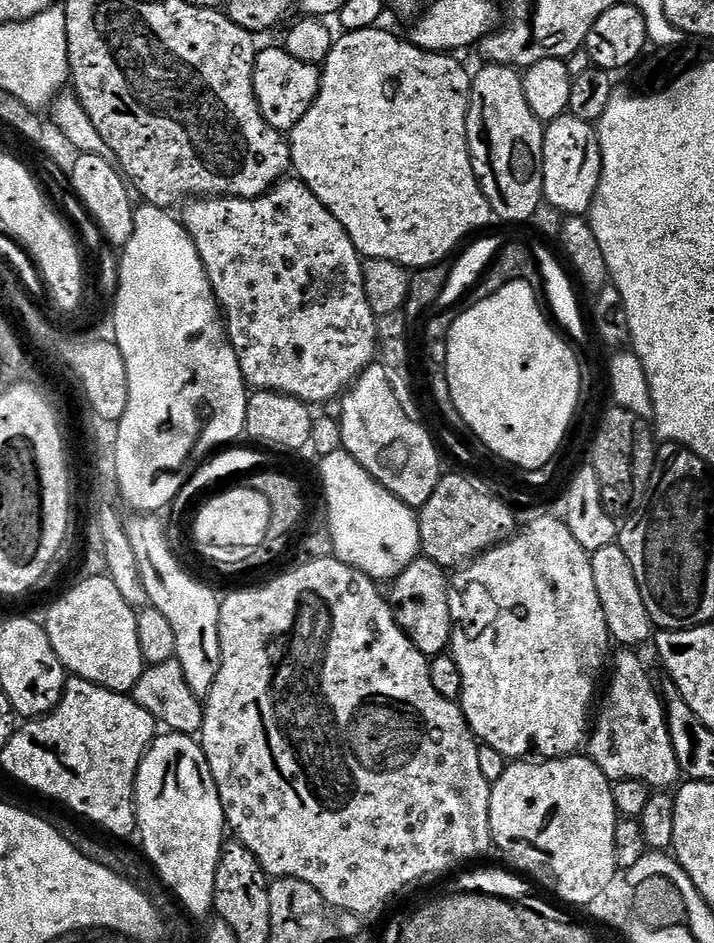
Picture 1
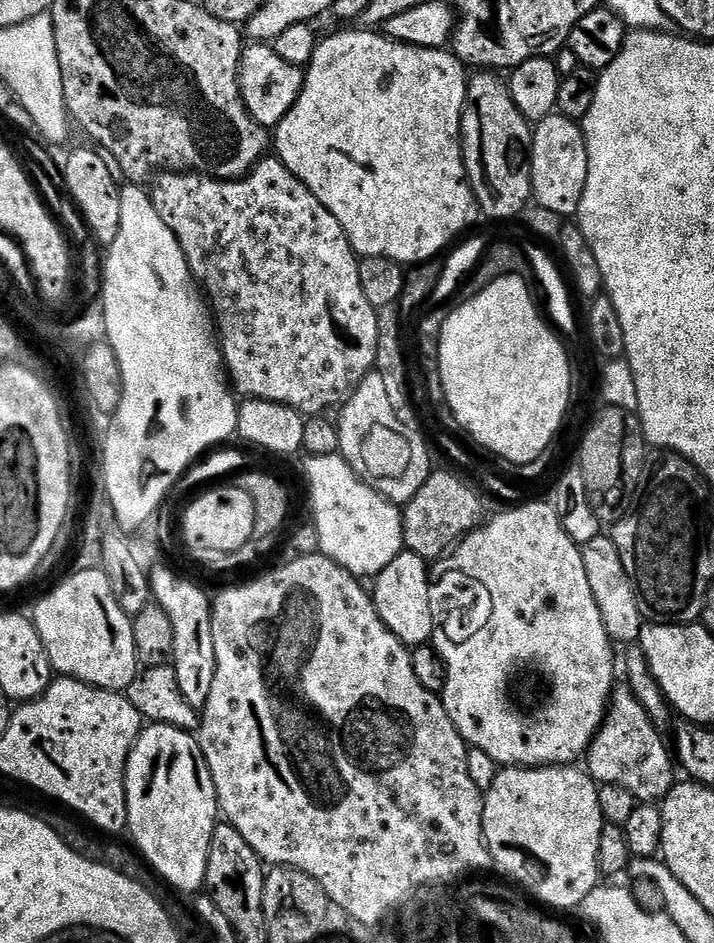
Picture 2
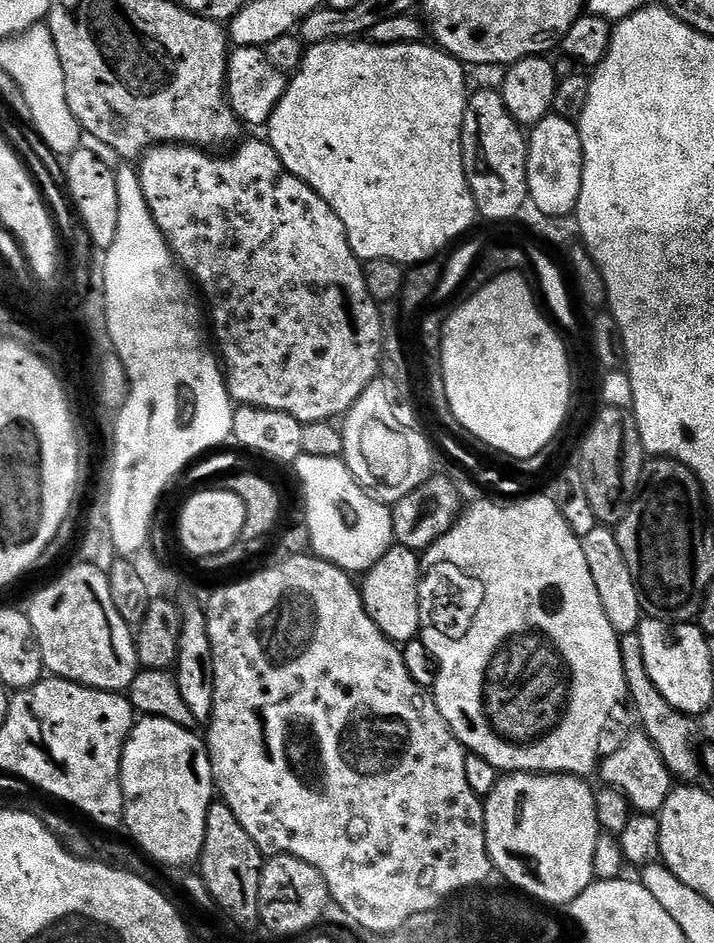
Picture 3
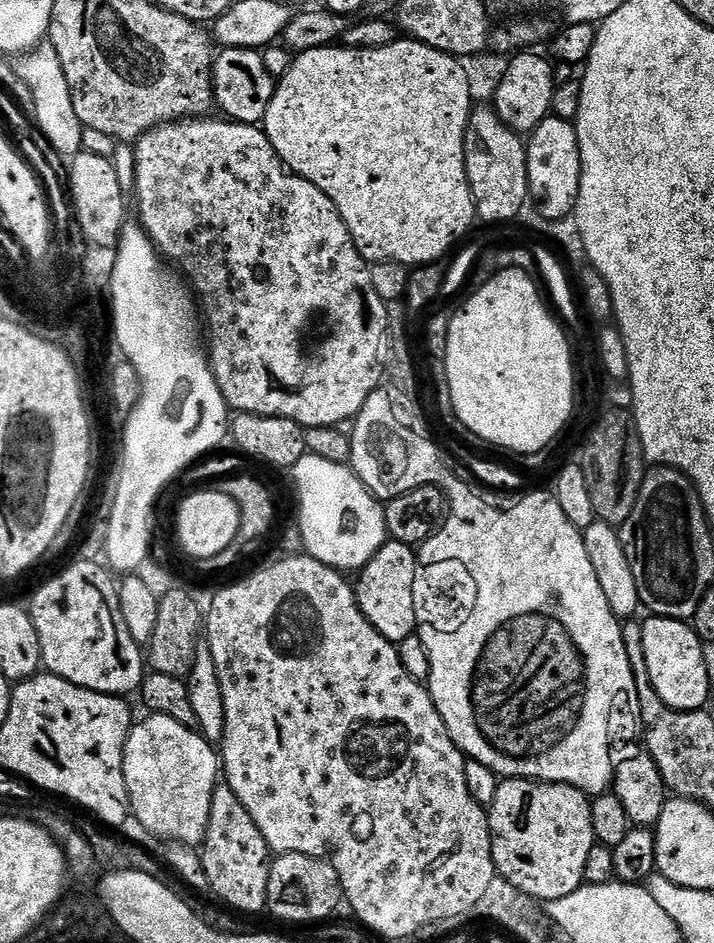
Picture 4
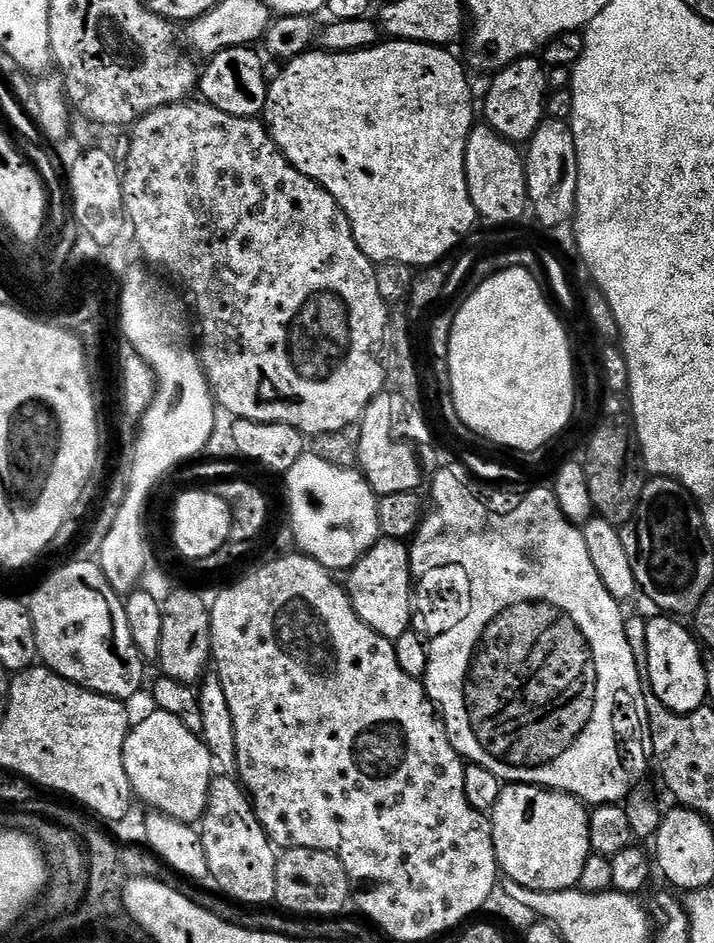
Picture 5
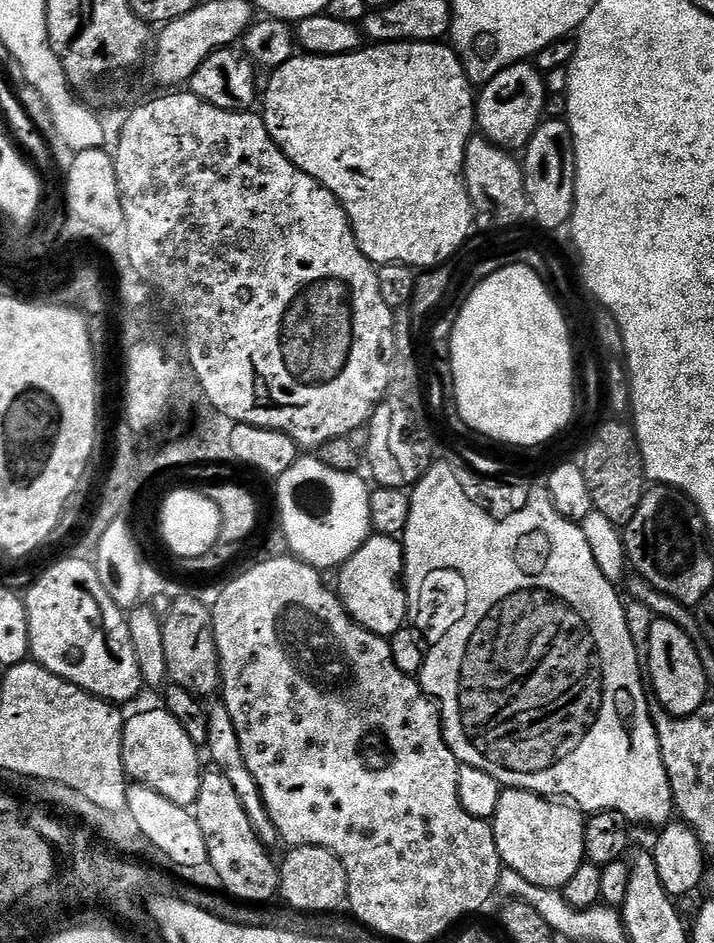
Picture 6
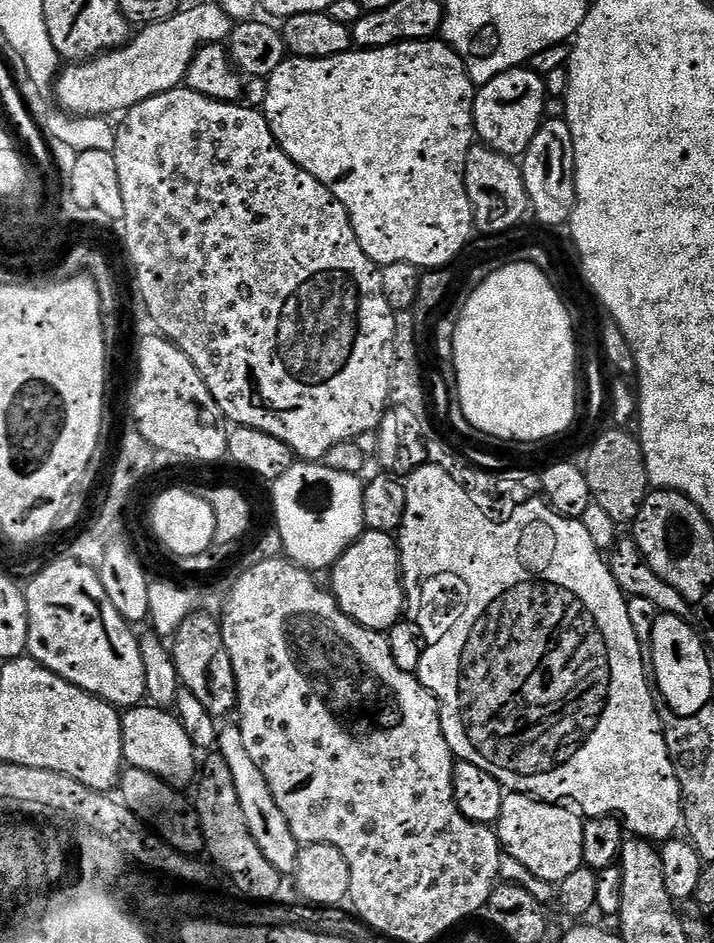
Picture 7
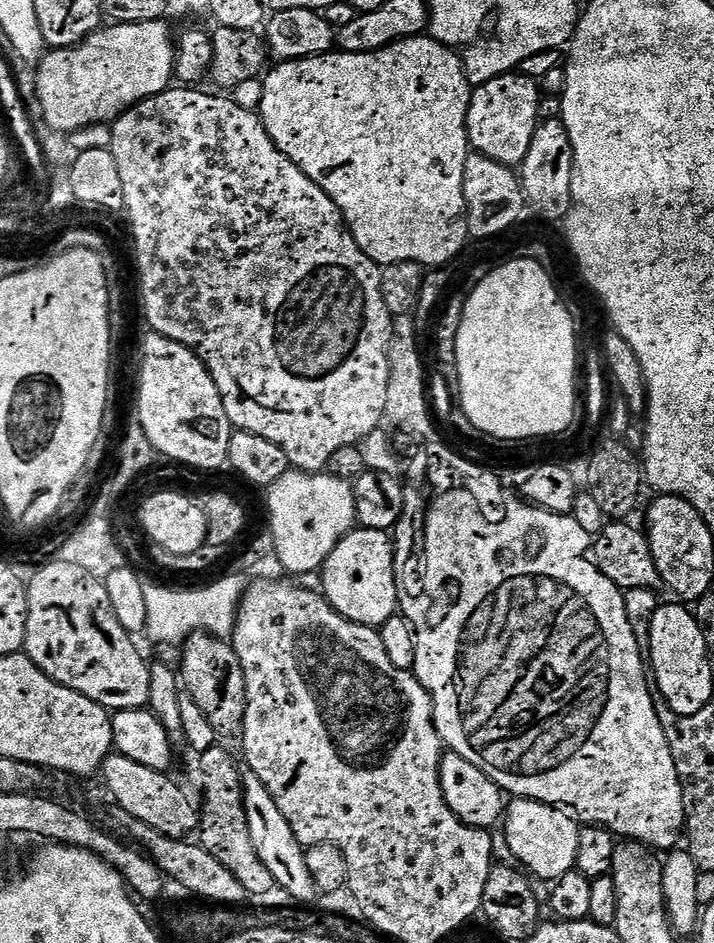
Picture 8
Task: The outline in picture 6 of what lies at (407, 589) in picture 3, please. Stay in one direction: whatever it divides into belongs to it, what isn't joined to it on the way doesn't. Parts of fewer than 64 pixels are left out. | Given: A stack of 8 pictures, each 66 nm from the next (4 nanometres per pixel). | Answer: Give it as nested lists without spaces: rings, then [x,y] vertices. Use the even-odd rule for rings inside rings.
[[[371,535],[368,541],[356,551],[346,563],[340,565],[342,586],[339,593],[340,601],[349,616],[370,630],[376,636],[391,638],[396,631],[405,627],[408,615],[408,594],[404,586],[404,546],[397,537]]]

